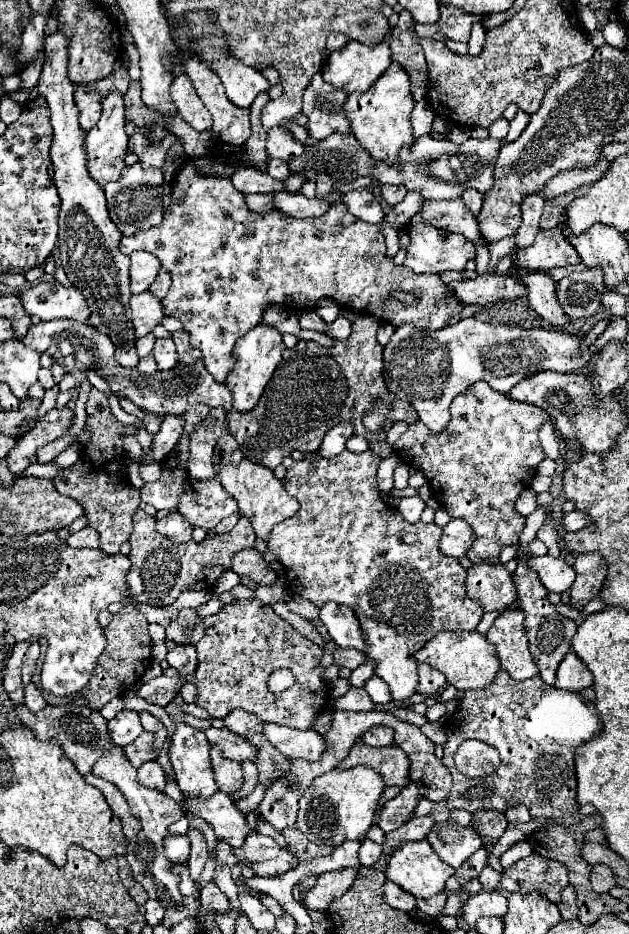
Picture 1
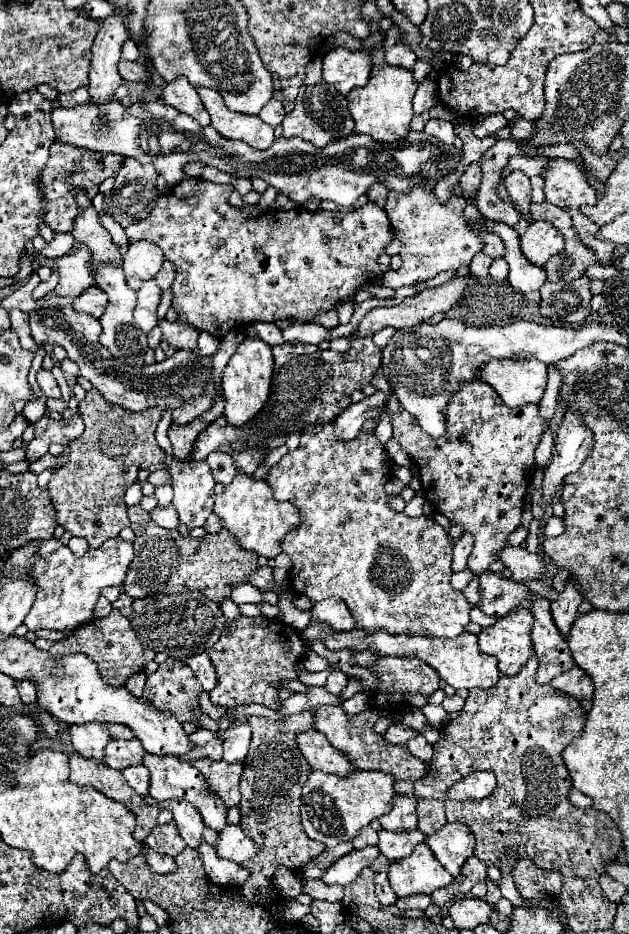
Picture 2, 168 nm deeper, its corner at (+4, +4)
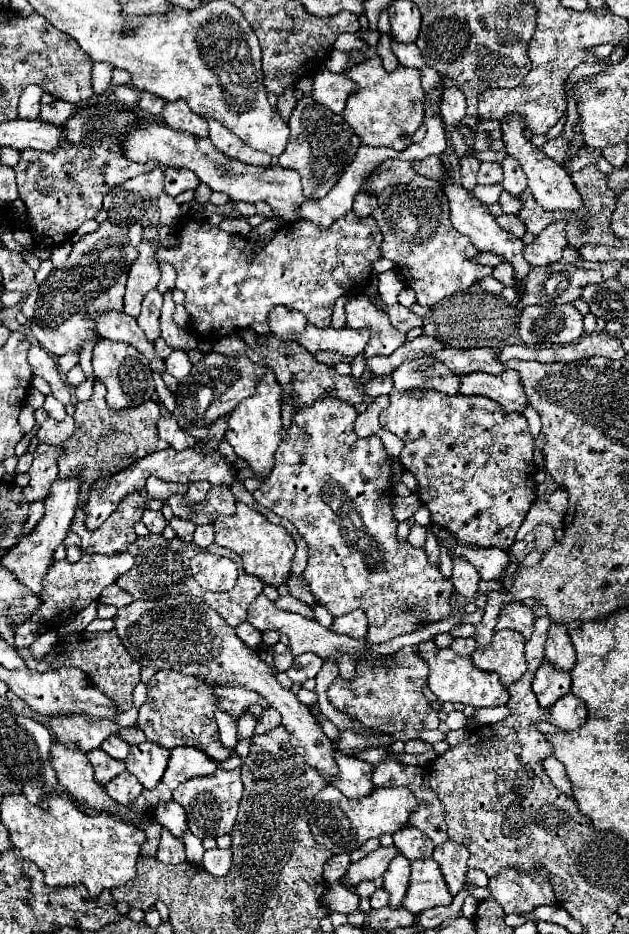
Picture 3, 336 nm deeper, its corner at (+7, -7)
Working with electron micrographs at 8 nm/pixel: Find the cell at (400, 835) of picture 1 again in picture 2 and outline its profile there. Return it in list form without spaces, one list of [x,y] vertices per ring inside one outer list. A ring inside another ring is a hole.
[[[380,831],[380,853],[392,863],[398,861],[402,857],[412,855],[414,847],[424,841],[424,833],[422,831],[406,831],[406,833],[390,833],[390,831]]]

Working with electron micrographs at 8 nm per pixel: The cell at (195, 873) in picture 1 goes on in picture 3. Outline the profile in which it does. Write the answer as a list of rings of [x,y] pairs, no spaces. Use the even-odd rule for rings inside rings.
[[[175,800],[171,802],[161,802],[161,806],[157,806],[153,810],[153,816],[155,820],[167,828],[175,838],[183,838],[185,830],[187,830],[187,816],[185,816],[185,810],[181,804],[177,804]]]

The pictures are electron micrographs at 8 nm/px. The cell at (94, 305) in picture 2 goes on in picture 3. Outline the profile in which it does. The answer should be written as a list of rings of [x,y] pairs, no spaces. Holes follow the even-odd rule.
[[[107,310],[107,312],[97,316],[97,332],[99,332],[101,338],[123,340],[123,342],[135,346],[151,362],[153,372],[163,370],[163,360],[155,356],[153,342],[149,342],[145,338],[143,330],[137,326],[133,316],[129,316],[125,312],[117,312],[117,310]]]

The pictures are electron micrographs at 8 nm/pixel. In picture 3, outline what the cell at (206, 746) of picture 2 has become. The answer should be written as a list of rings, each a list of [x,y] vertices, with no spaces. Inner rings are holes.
[[[177,746],[171,750],[169,766],[157,784],[159,800],[171,800],[171,792],[185,780],[197,778],[197,776],[209,776],[217,770],[217,762],[213,758],[207,758],[203,750]]]

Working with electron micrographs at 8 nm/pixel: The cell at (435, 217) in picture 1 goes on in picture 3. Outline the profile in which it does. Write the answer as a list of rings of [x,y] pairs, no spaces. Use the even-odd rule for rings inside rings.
[[[501,262],[495,266],[493,270],[493,278],[497,278],[499,282],[503,282],[505,286],[515,286],[515,280],[513,280],[513,268],[509,262]]]

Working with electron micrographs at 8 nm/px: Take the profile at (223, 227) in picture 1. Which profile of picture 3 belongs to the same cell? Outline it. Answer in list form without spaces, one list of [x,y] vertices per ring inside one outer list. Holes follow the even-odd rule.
[[[349,212],[345,218],[335,220],[329,228],[321,228],[309,220],[279,224],[277,234],[271,240],[267,240],[267,244],[263,244],[261,250],[253,252],[253,260],[245,258],[245,252],[249,250],[249,246],[253,246],[251,242],[247,242],[243,236],[223,232],[219,230],[219,226],[211,226],[207,218],[199,218],[197,214],[185,214],[183,220],[177,224],[175,234],[179,246],[165,248],[159,240],[155,224],[143,228],[143,240],[155,244],[157,262],[169,262],[177,270],[175,286],[185,292],[185,306],[191,318],[191,330],[195,330],[197,338],[203,342],[213,342],[217,340],[217,336],[223,338],[233,334],[233,330],[243,328],[253,328],[257,334],[269,336],[271,334],[269,312],[279,304],[291,310],[299,310],[307,318],[307,322],[317,328],[331,326],[331,314],[337,298],[348,294],[362,294],[364,293],[362,290],[368,287],[372,264],[381,257],[383,242],[383,234],[377,222],[371,216],[361,218],[353,212]]]

